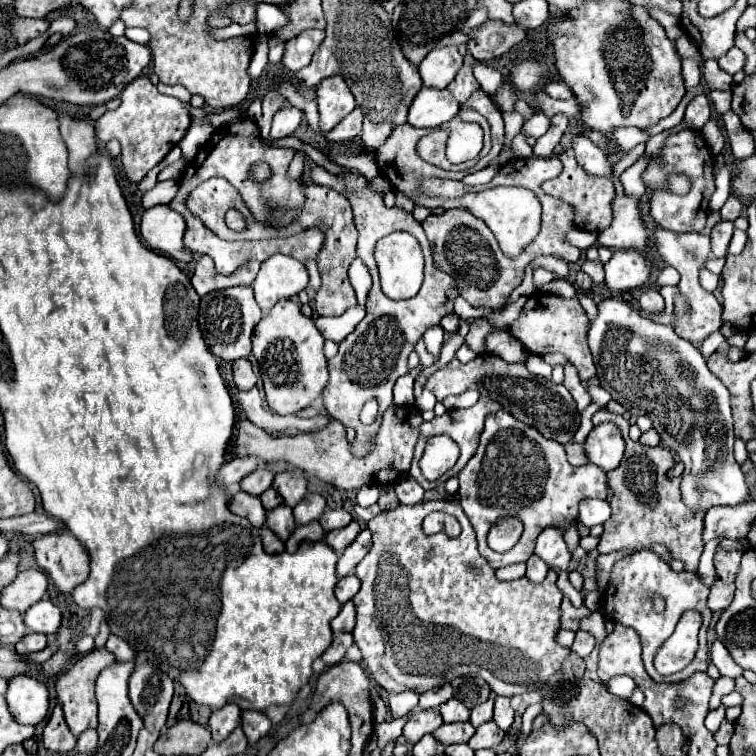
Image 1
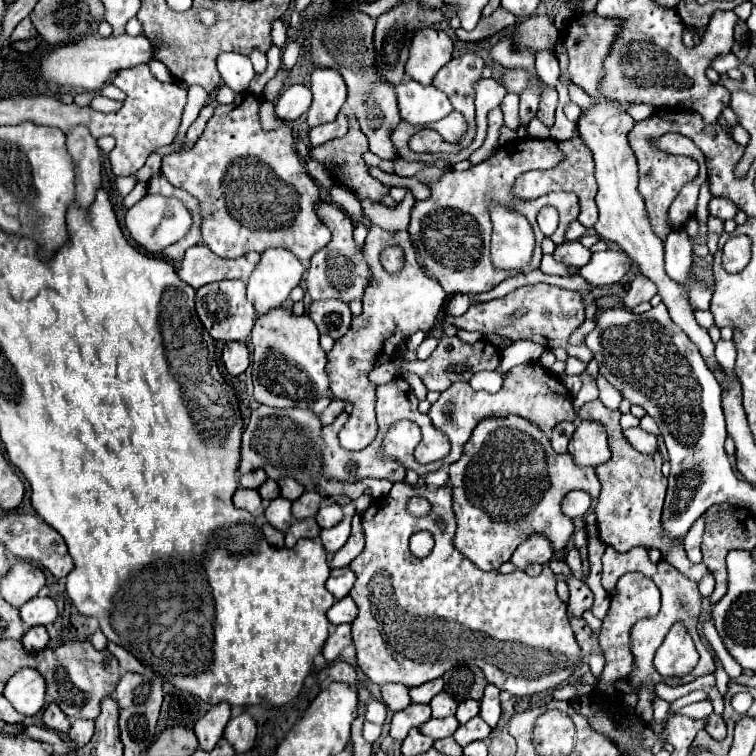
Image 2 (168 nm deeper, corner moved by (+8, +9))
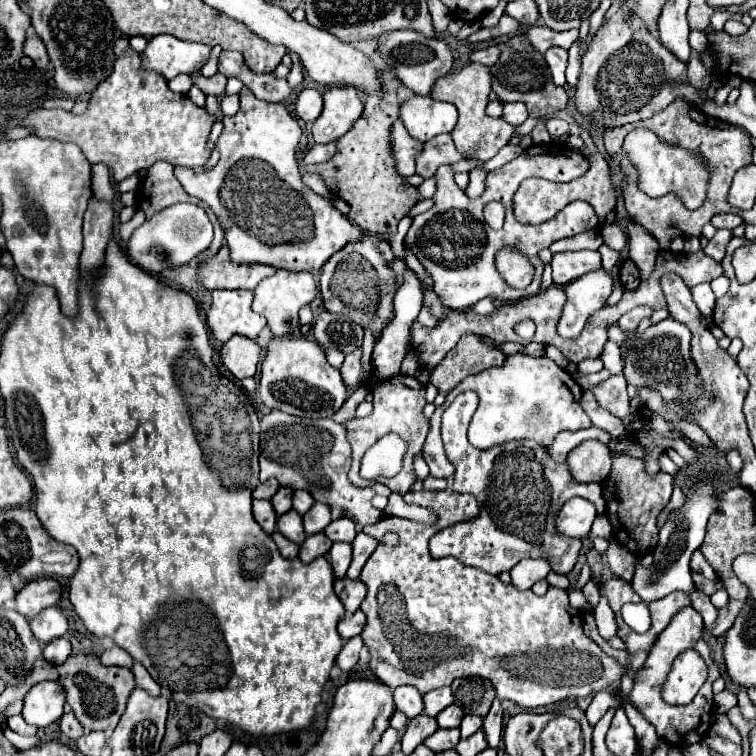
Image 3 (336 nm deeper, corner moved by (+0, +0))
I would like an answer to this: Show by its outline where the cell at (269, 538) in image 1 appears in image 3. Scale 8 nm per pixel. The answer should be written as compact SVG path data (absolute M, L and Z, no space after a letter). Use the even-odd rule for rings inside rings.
M274 531L274 533L272 533L272 539L276 541L278 551L282 553L282 557L286 557L286 559L296 559L296 557L298 557L298 545L292 543L292 541L288 541L282 533Z

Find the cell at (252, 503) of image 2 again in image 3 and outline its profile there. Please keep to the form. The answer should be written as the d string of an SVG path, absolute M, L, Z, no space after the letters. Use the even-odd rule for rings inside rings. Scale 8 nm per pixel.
M254 499L254 501L252 501L252 511L254 511L256 523L258 523L266 533L272 533L272 531L276 529L276 513L274 513L270 501L258 501L258 499Z

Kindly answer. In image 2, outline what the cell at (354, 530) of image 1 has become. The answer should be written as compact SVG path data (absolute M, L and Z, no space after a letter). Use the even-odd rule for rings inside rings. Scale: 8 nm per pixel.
M344 516L344 520L336 528L328 528L328 530L320 532L326 552L334 554L342 548L342 544L346 544L346 540L350 536L350 520L352 520L352 516Z

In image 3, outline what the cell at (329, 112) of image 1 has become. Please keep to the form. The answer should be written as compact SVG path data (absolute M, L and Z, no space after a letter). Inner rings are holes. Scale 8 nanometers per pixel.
M328 87L324 93L324 109L314 121L312 135L316 143L328 143L340 139L352 123L362 115L362 101L354 87Z

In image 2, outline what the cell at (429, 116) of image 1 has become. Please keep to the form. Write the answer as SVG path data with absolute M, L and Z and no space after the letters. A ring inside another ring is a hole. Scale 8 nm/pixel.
M406 80L396 86L400 118L414 126L436 122L452 112L452 104L444 92L434 86L422 86L414 80Z

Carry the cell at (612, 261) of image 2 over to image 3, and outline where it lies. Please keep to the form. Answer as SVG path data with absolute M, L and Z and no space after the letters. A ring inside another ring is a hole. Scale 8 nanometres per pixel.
M596 269L592 273L586 273L566 285L566 305L558 323L558 333L562 337L578 337L586 319L600 307L604 307L604 301L614 289L614 279L610 271Z

